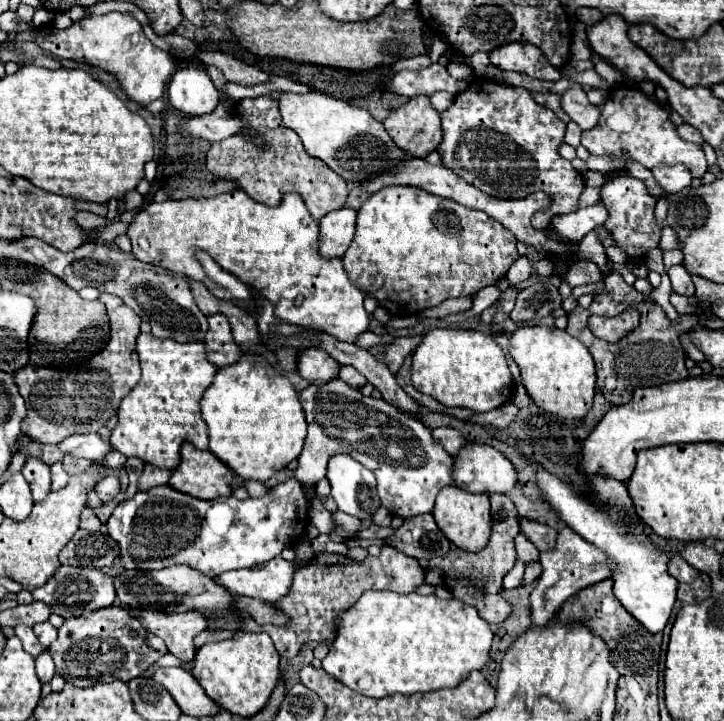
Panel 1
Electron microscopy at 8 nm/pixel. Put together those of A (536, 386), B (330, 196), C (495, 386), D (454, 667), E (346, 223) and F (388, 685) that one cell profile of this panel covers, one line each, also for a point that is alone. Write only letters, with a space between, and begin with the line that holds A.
A
B
C
D F
E

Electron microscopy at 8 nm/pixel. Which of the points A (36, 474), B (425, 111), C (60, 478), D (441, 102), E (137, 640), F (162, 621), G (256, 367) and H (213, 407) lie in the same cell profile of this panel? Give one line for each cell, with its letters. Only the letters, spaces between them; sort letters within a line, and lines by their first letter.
A
B
C
D
E
F
G H

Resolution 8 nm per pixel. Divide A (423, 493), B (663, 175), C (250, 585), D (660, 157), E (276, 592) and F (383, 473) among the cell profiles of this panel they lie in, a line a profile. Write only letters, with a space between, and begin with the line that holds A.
A F
B
C E
D

